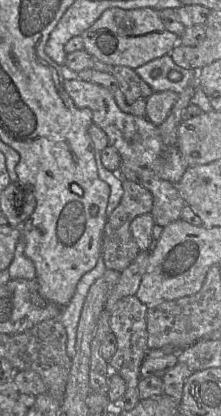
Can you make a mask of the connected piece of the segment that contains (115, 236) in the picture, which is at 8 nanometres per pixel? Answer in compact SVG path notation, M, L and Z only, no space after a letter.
M122 180L123 196L119 205L107 217L102 239L102 252L105 267L109 270L122 272L139 254L139 247L130 231L131 221L142 214L150 213L153 206L153 196L149 190L141 185Z

